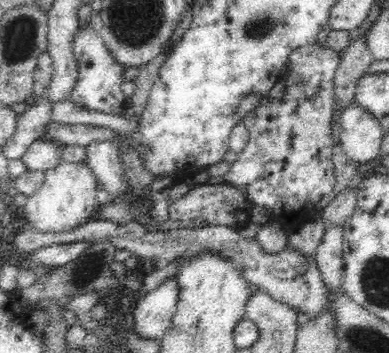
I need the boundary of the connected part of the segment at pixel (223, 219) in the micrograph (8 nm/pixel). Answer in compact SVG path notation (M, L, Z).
M197 184L181 197L169 203L169 218L178 219L183 228L204 228L208 225L231 226L239 231L250 223L251 209L254 205L248 201L245 192L229 184Z

